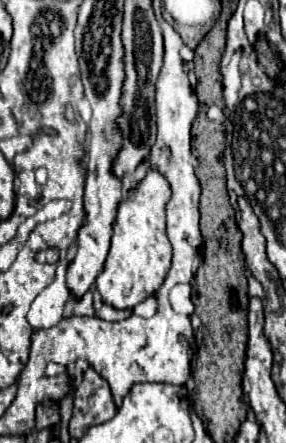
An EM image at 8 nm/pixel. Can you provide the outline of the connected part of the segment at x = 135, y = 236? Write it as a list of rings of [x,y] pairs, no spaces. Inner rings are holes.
[[[151,170],[137,184],[135,192],[131,192],[119,204],[113,224],[111,248],[105,266],[95,280],[95,288],[101,294],[103,302],[113,306],[115,310],[131,310],[147,296],[153,296],[161,288],[171,268],[171,242],[165,234],[165,204],[169,196],[171,188],[167,180],[159,172]]]

